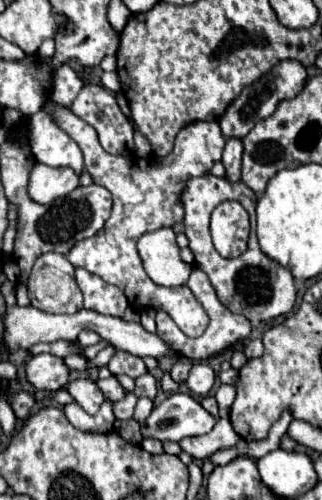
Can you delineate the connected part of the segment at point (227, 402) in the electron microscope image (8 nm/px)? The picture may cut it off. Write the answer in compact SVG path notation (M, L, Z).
M221 384L215 392L215 398L219 404L219 418L229 418L229 410L231 410L231 404L235 400L235 386Z

